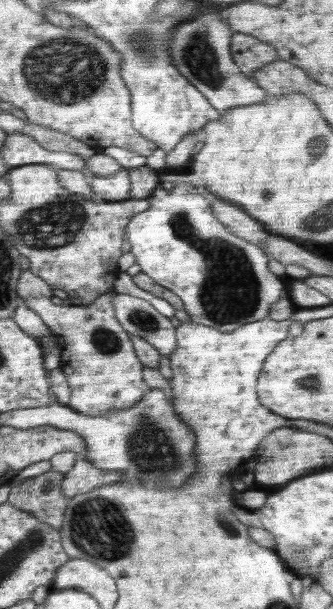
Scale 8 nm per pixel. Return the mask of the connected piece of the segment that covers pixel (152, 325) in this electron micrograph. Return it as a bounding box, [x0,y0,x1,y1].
[112,293,177,358]

